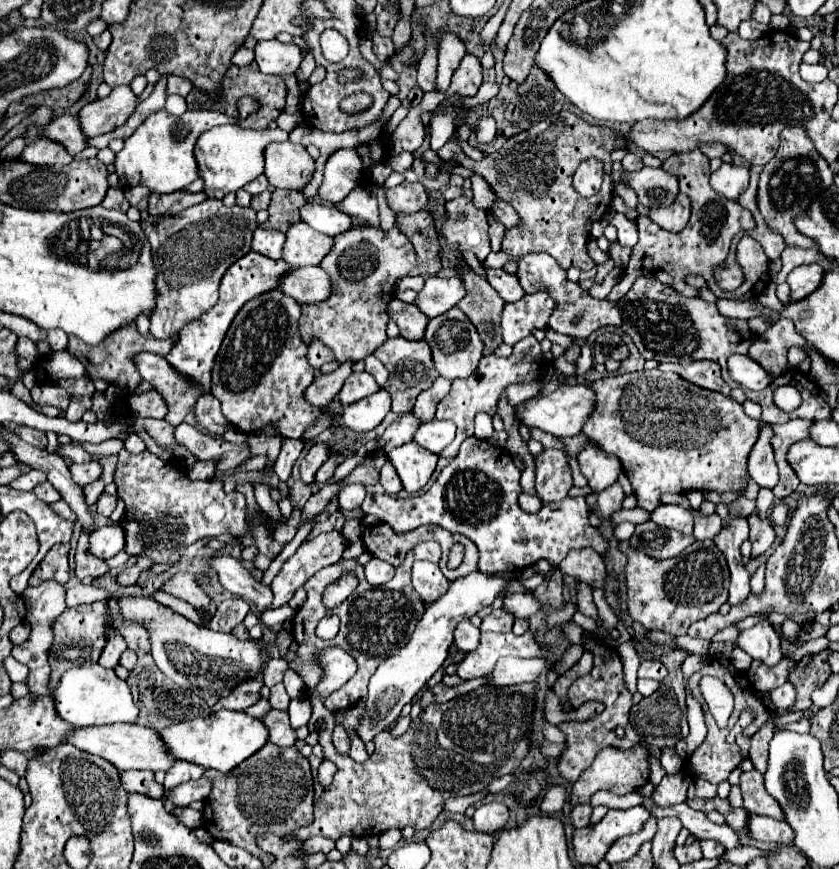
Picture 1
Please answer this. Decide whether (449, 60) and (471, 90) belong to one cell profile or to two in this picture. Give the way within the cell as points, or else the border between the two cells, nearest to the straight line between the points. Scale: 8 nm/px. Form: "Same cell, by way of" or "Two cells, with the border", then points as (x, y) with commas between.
Two cells, with the border (446, 93), (449, 89), (451, 78), (453, 77), (455, 70), (459, 67), (462, 57), (466, 53)

